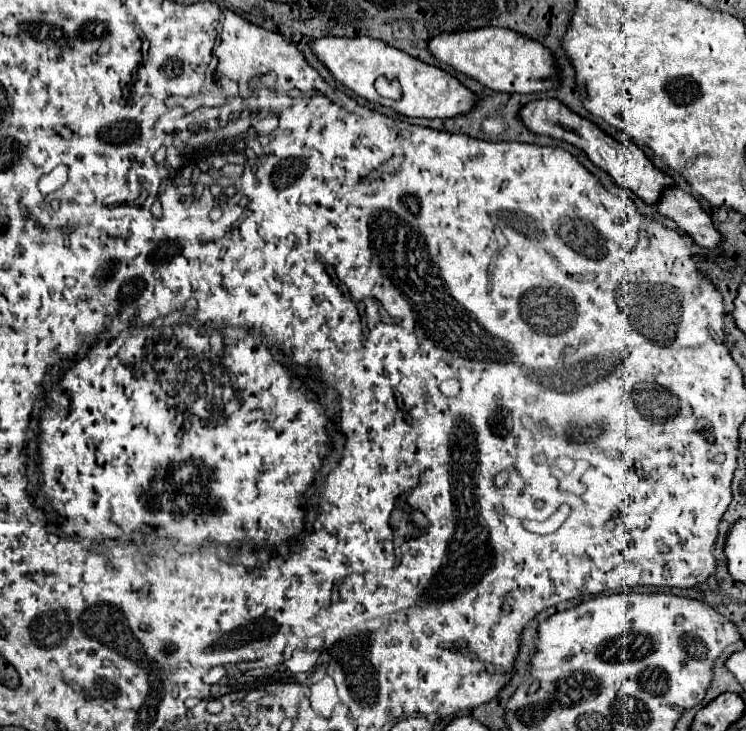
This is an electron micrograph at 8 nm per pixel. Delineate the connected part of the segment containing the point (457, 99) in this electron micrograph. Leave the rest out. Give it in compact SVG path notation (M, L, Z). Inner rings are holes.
M321 37L309 43L311 51L317 55L317 59L331 71L331 75L345 85L347 89L351 89L355 95L373 101L373 103L381 103L385 107L395 109L401 115L407 117L429 117L429 119L447 119L447 117L455 117L461 113L467 113L477 97L463 87L455 77L451 77L449 73L445 73L439 67L431 67L425 65L409 55L405 55L403 51L389 47L381 41L369 39L369 37ZM385 75L389 81L397 81L401 87L401 97L399 99L385 99L381 97L375 87L373 81Z

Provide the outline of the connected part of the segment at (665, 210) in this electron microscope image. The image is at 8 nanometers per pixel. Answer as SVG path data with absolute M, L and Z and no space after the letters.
M667 187L655 203L657 213L673 219L677 227L687 233L701 247L715 247L721 235L713 227L711 217L701 209L699 201L679 187Z

